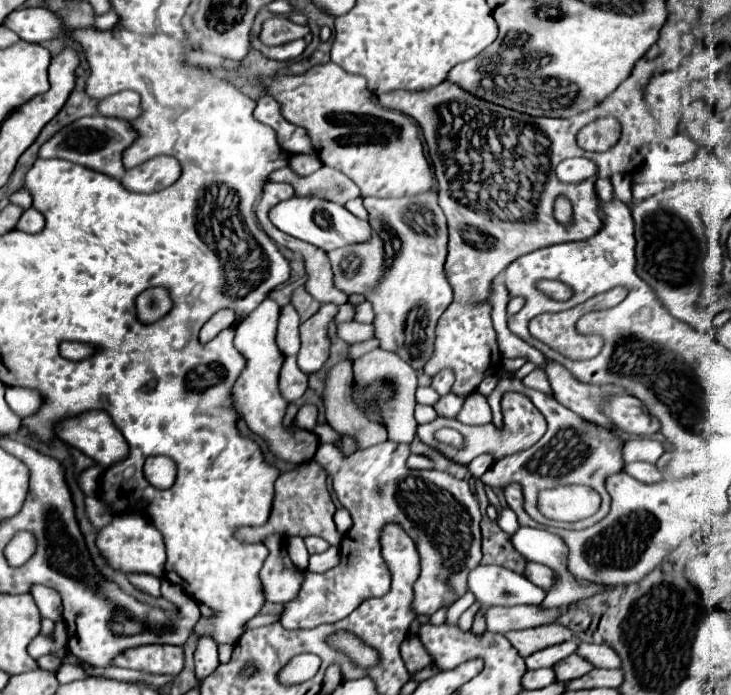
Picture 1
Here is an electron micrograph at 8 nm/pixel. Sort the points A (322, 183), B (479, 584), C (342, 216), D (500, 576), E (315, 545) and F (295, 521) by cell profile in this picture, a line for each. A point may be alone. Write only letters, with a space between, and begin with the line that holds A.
A
B D
C
E
F

